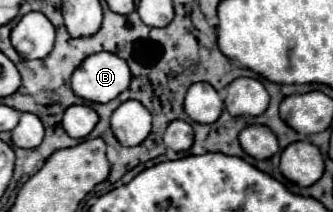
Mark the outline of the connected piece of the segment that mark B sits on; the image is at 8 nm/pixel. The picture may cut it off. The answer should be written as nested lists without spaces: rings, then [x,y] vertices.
[[[94,53],[72,75],[72,91],[92,103],[108,103],[130,85],[130,69],[114,53]]]

